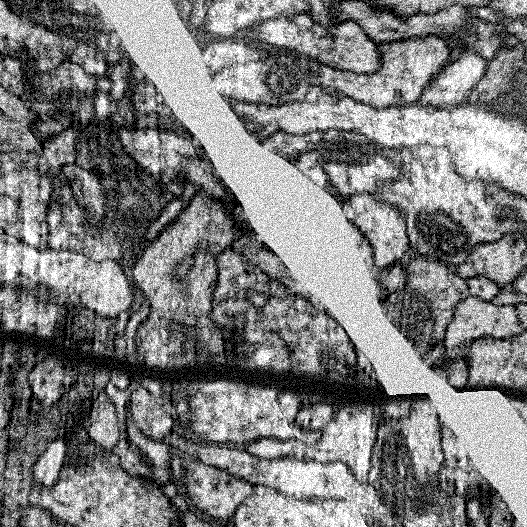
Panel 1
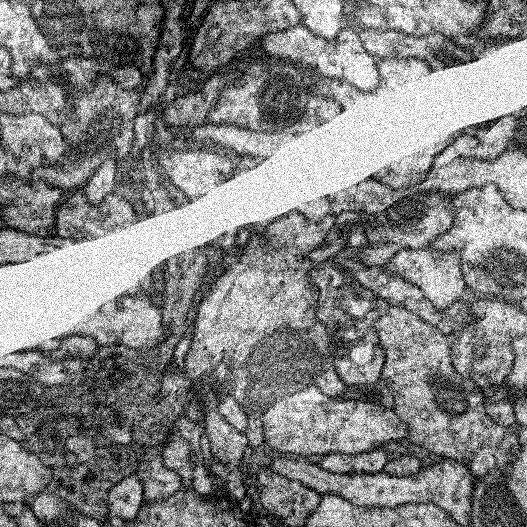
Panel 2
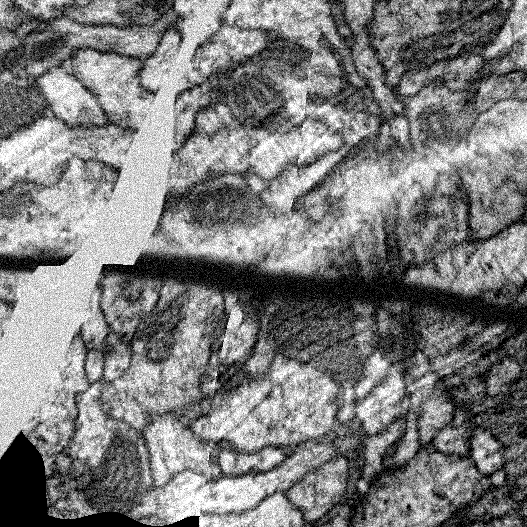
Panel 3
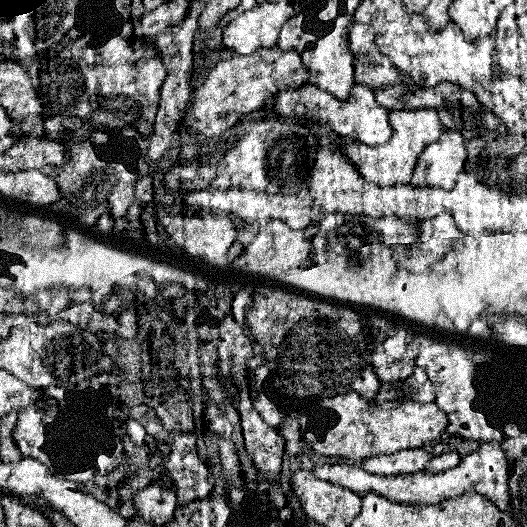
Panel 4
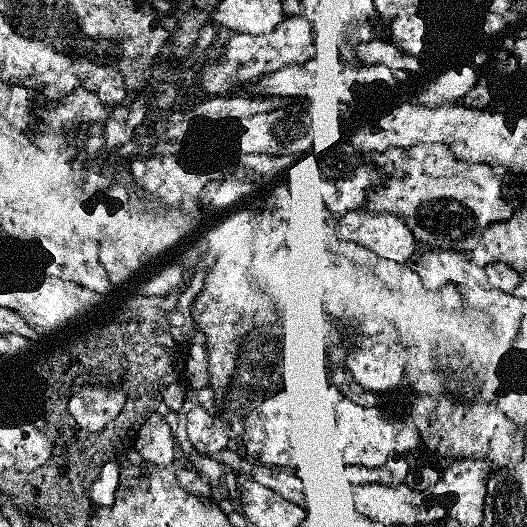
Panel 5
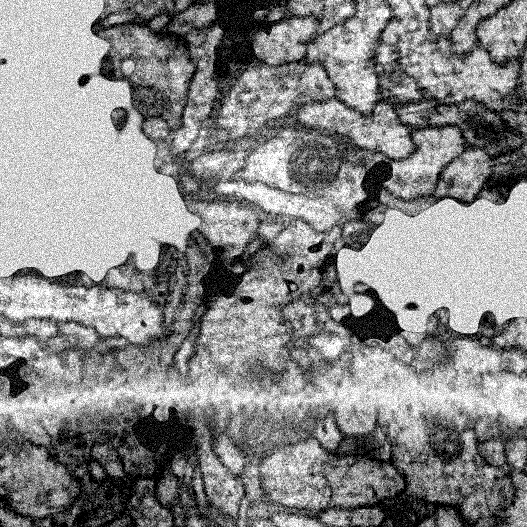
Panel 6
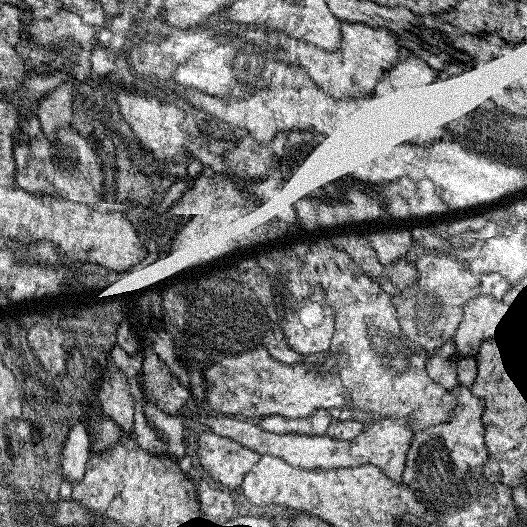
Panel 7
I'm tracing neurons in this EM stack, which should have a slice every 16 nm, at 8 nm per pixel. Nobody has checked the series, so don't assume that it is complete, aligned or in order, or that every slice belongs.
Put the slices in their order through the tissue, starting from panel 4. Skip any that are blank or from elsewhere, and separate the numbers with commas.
4, 6, 2, 3, 7, 1, 5

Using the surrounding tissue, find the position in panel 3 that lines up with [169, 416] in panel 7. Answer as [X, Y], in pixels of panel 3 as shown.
[378, 434]

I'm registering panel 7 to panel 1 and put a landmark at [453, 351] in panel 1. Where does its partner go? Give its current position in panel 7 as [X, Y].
[463, 348]

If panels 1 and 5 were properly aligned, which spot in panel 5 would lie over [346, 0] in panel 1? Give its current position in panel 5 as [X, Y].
[373, 42]

